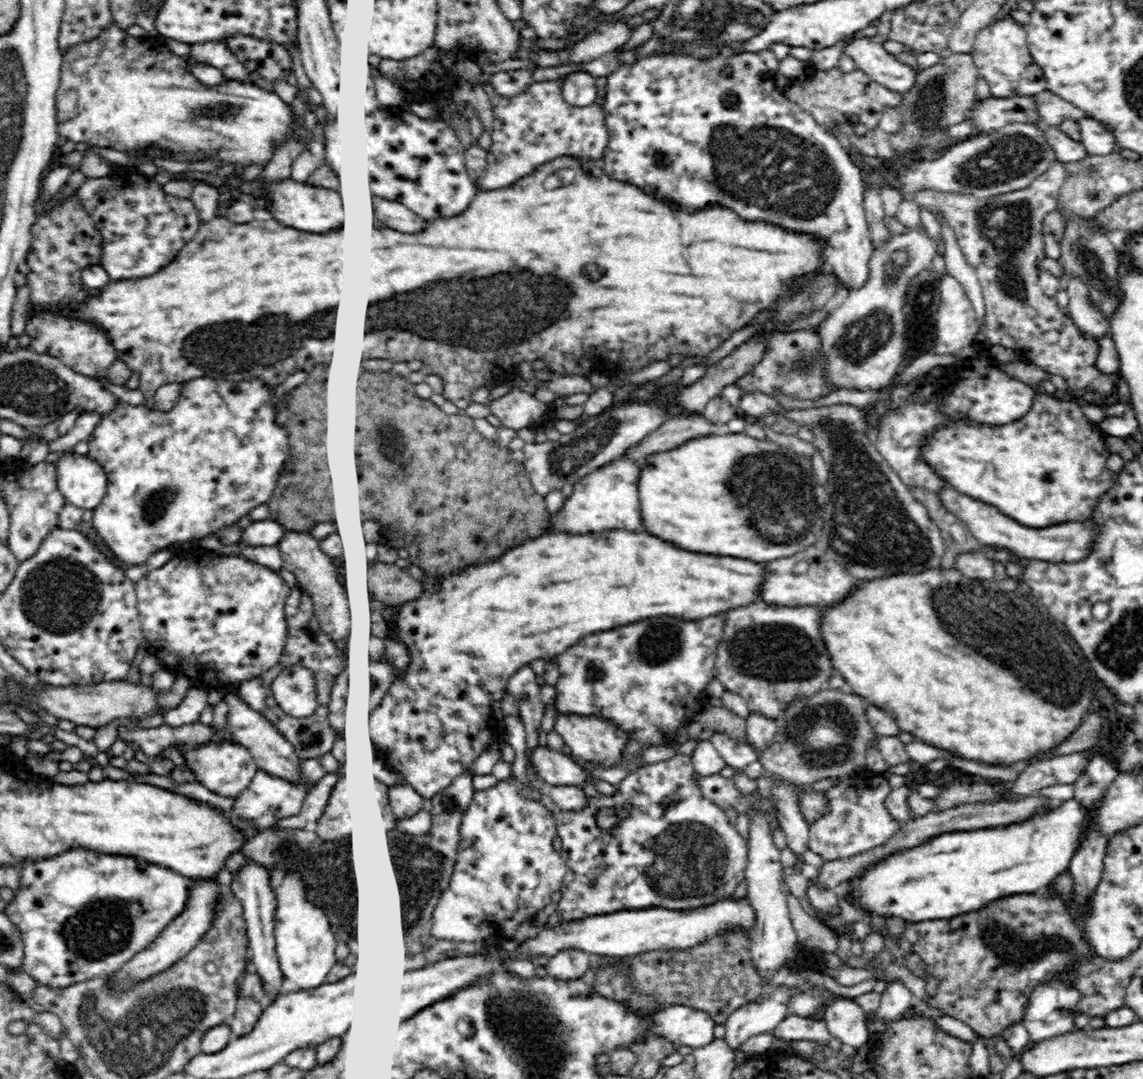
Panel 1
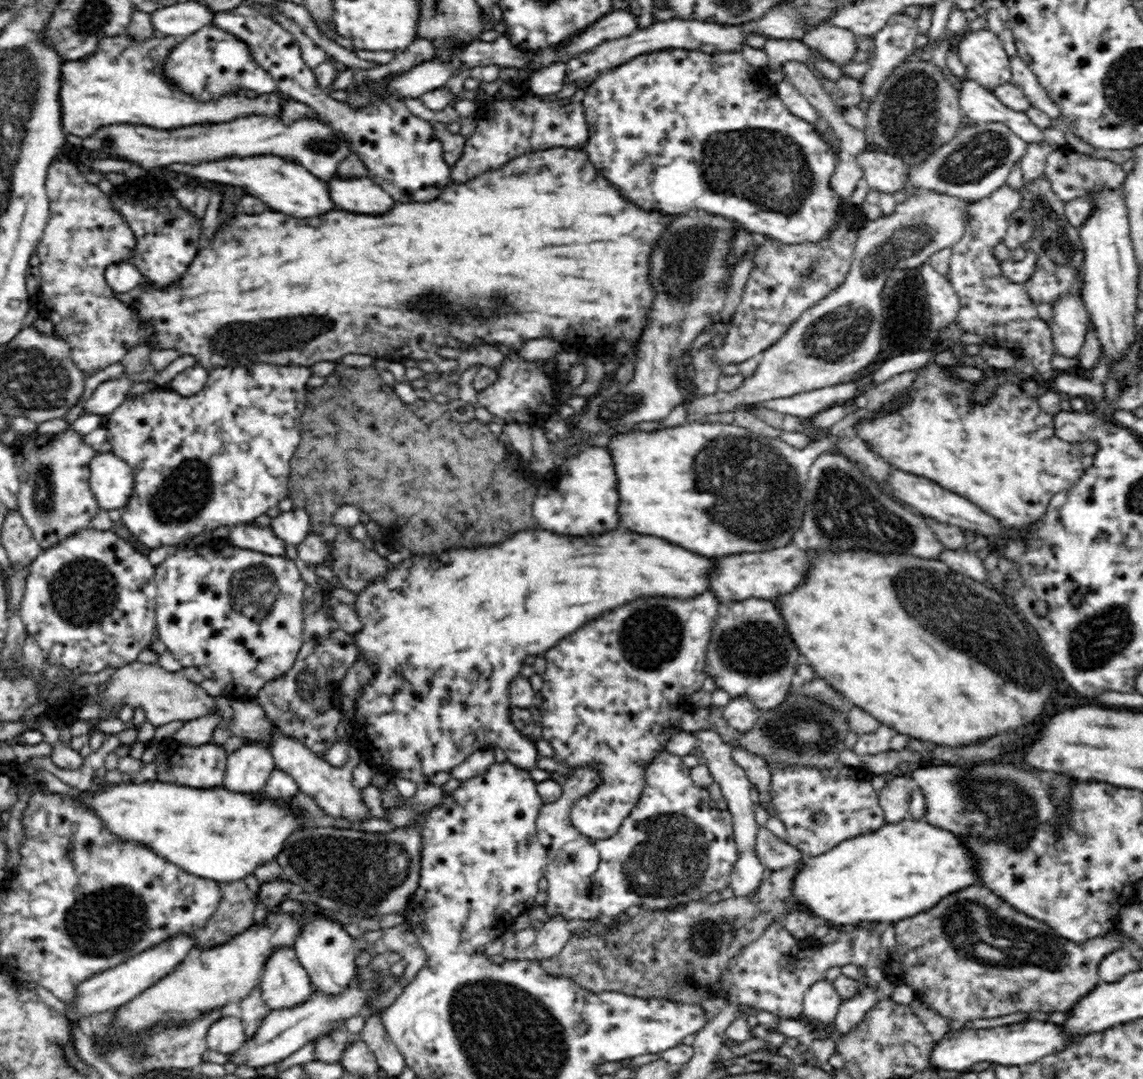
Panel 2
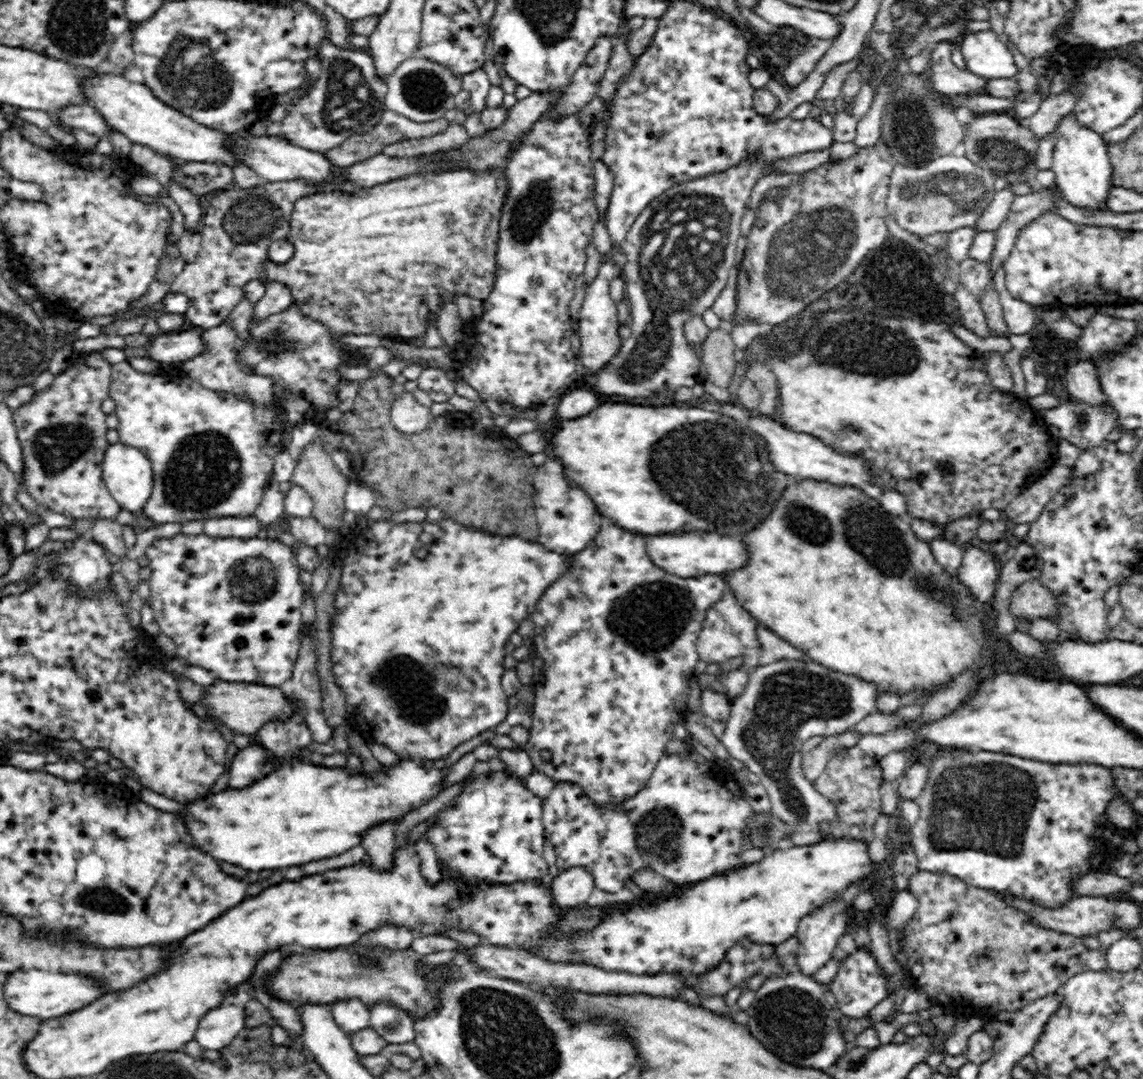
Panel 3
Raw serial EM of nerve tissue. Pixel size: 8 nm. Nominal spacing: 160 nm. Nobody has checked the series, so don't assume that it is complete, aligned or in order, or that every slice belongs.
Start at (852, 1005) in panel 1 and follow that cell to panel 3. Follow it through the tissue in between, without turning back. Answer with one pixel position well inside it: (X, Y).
(818, 932)

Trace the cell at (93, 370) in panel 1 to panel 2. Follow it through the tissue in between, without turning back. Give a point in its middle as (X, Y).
(85, 233)

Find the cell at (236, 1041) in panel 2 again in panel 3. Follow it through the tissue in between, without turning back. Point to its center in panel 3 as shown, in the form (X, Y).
(219, 1028)

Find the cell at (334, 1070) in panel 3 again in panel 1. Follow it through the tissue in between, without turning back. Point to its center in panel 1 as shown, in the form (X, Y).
(252, 885)

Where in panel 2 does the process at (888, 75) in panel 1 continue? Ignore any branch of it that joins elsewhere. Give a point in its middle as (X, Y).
(840, 45)

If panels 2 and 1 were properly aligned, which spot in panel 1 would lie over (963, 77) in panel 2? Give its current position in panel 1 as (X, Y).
(979, 77)

